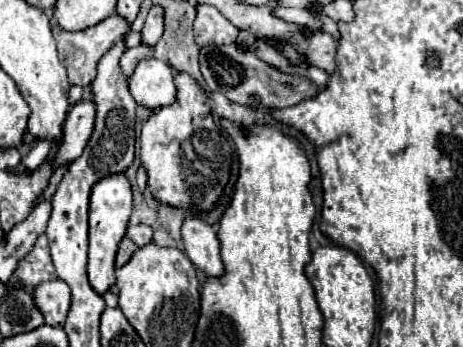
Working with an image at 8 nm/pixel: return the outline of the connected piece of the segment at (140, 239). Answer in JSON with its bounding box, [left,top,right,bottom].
[127,224,153,246]

